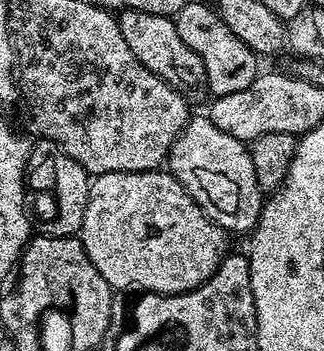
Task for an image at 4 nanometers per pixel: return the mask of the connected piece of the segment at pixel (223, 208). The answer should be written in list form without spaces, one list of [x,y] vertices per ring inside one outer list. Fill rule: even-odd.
[[[194,114],[190,118],[189,123],[182,129],[181,136],[174,141],[173,148],[169,150],[167,167],[183,185],[185,192],[205,210],[205,216],[213,223],[218,223],[225,232],[245,231],[244,233],[249,233],[257,226],[261,216],[263,192],[255,177],[255,165],[251,165],[249,147],[241,140],[231,137],[231,133],[223,133],[219,125],[209,120],[208,114]]]

